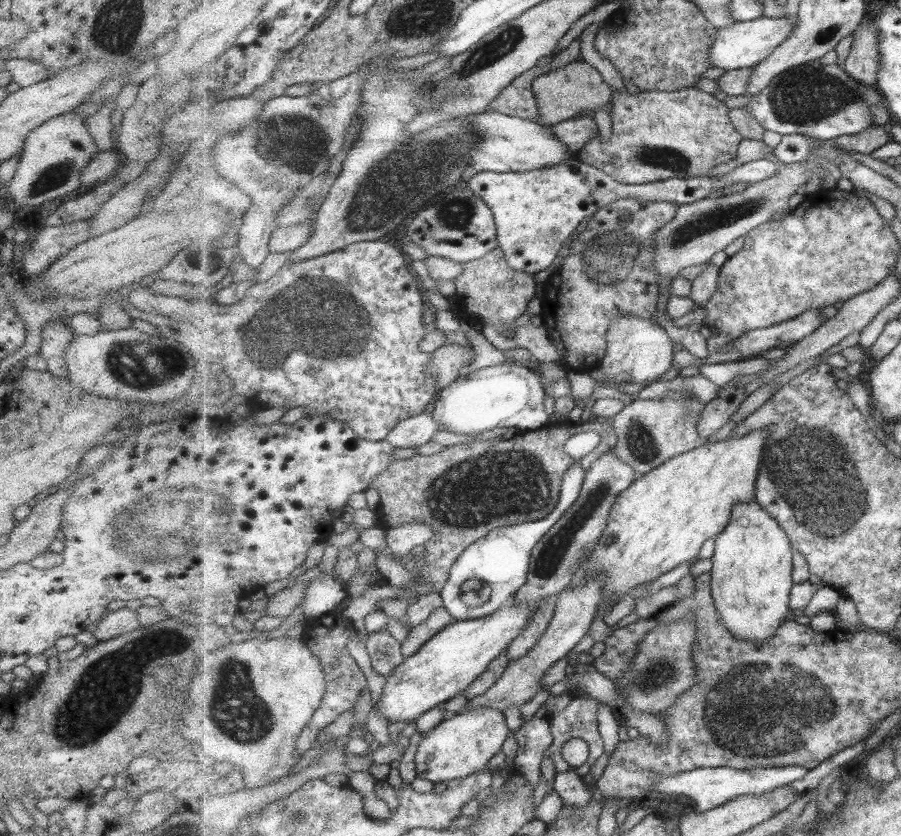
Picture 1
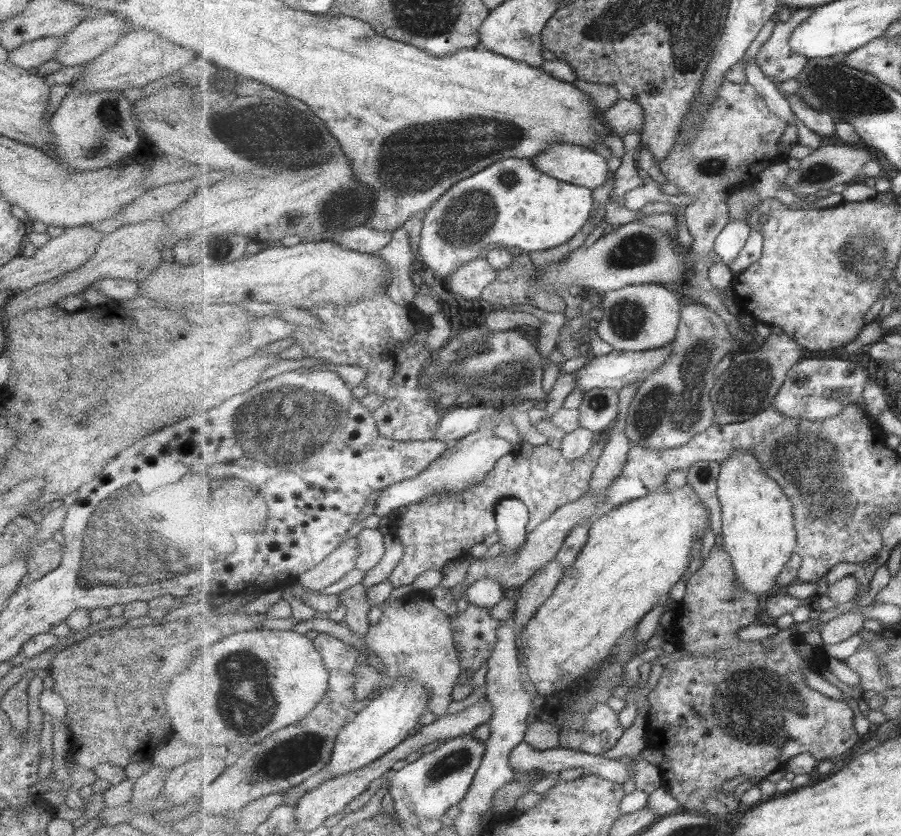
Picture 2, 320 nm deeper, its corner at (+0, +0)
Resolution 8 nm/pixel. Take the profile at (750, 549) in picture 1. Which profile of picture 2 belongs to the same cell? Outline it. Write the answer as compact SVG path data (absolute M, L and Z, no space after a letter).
M739 449L722 462L718 495L722 506L722 546L734 560L739 588L764 601L795 554L798 530L794 504L782 484L767 474L762 462L753 453Z

